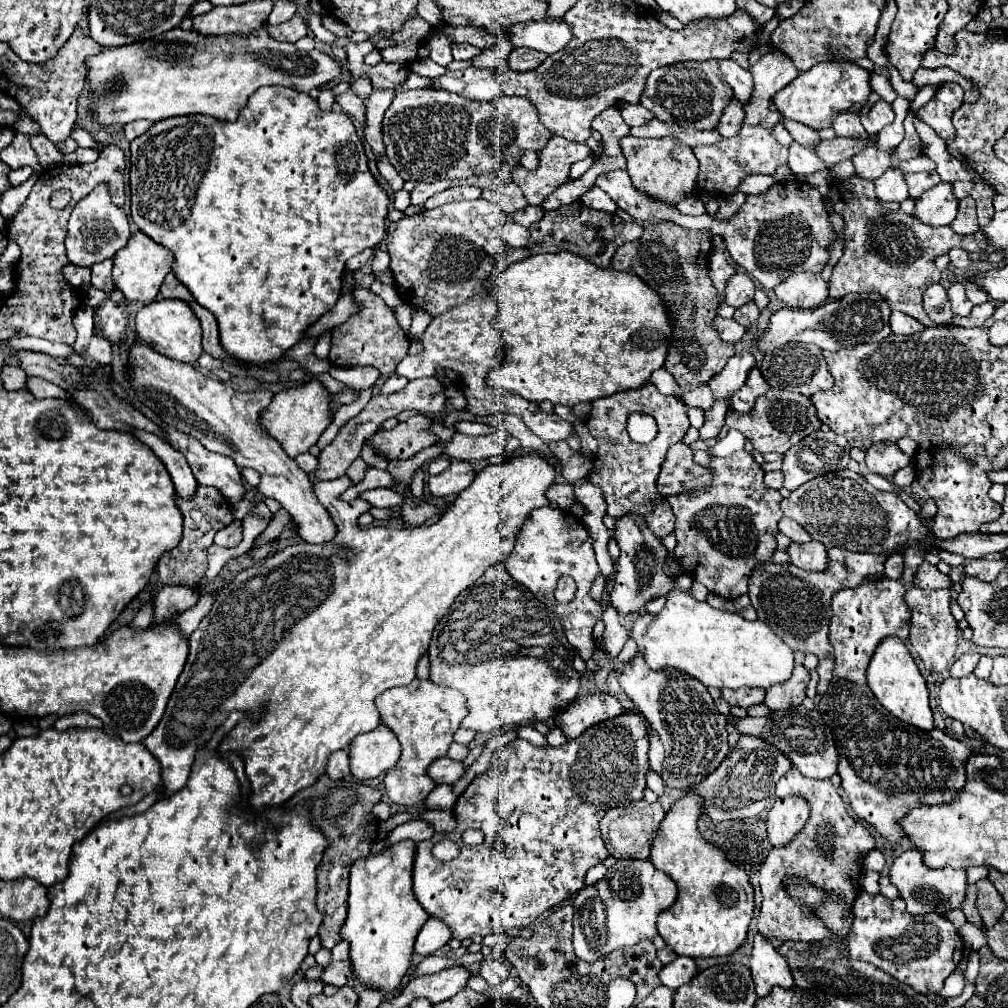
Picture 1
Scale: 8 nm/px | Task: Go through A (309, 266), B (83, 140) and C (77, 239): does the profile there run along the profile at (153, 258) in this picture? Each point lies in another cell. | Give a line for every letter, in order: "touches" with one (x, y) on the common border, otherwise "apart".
A: touches (161, 246)
B: apart
C: touches (121, 248)

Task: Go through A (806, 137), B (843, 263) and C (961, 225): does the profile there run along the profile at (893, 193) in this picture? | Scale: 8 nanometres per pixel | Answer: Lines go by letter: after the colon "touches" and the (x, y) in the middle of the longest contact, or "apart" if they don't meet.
A: apart
B: touches (875, 193)
C: apart

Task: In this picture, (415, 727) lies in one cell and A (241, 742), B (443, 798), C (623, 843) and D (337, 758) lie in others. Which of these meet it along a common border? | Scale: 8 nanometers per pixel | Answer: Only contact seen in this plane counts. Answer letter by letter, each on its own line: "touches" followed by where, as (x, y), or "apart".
A: touches (386, 690)
B: touches (427, 795)
C: apart
D: apart

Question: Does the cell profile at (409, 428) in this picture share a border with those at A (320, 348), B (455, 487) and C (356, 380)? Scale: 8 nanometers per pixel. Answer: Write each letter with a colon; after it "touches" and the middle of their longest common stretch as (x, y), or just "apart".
A: apart
B: apart
C: apart

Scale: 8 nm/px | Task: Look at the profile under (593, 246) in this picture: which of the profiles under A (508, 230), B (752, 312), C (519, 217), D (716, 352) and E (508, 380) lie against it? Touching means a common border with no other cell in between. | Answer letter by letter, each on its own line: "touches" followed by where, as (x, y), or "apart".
A: touches (529, 237)
B: apart
C: touches (538, 220)
D: touches (615, 253)
E: touches (575, 254)

